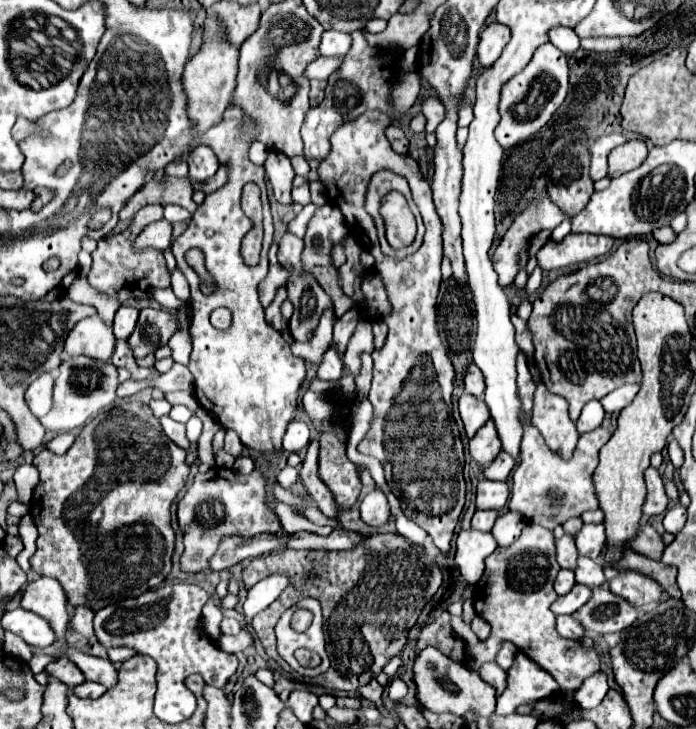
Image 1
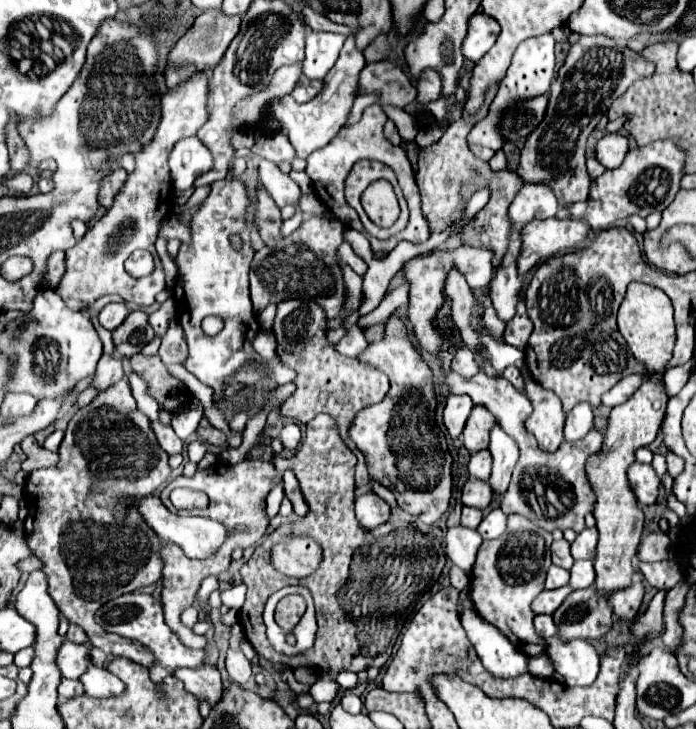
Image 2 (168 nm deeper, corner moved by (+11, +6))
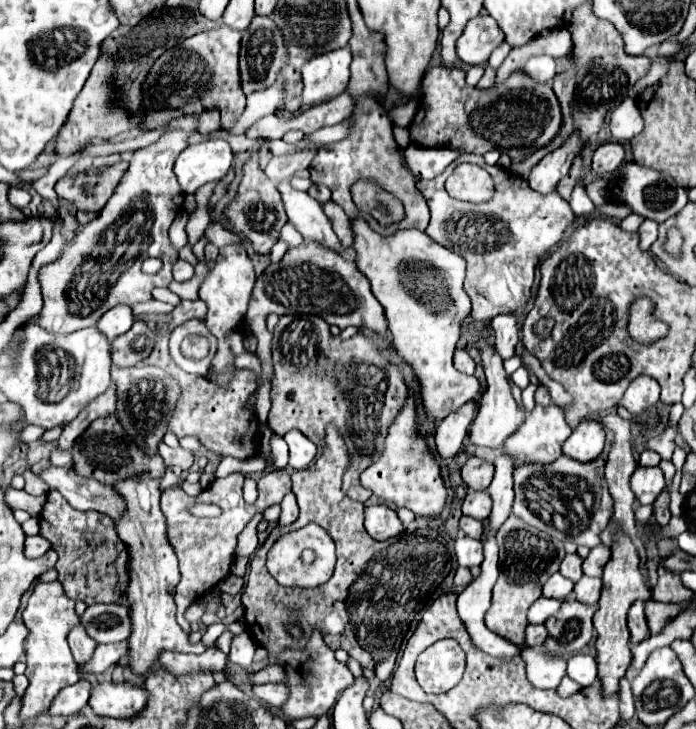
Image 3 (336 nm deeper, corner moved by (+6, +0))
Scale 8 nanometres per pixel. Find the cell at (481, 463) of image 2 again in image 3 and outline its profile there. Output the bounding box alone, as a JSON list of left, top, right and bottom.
[462,456,494,490]

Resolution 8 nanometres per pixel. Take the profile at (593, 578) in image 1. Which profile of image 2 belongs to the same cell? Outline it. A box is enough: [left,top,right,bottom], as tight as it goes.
[569,560,595,590]

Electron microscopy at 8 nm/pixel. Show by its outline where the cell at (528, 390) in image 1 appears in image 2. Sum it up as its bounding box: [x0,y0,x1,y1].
[503,366,525,390]

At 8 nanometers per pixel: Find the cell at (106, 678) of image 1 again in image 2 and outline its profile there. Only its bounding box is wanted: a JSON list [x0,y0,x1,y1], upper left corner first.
[81,666,125,698]

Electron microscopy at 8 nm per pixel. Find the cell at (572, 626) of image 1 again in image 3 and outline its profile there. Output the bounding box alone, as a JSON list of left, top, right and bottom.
[526,624,548,646]

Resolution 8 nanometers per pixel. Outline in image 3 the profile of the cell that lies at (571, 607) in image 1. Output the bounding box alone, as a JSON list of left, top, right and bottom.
[528,598,562,624]

